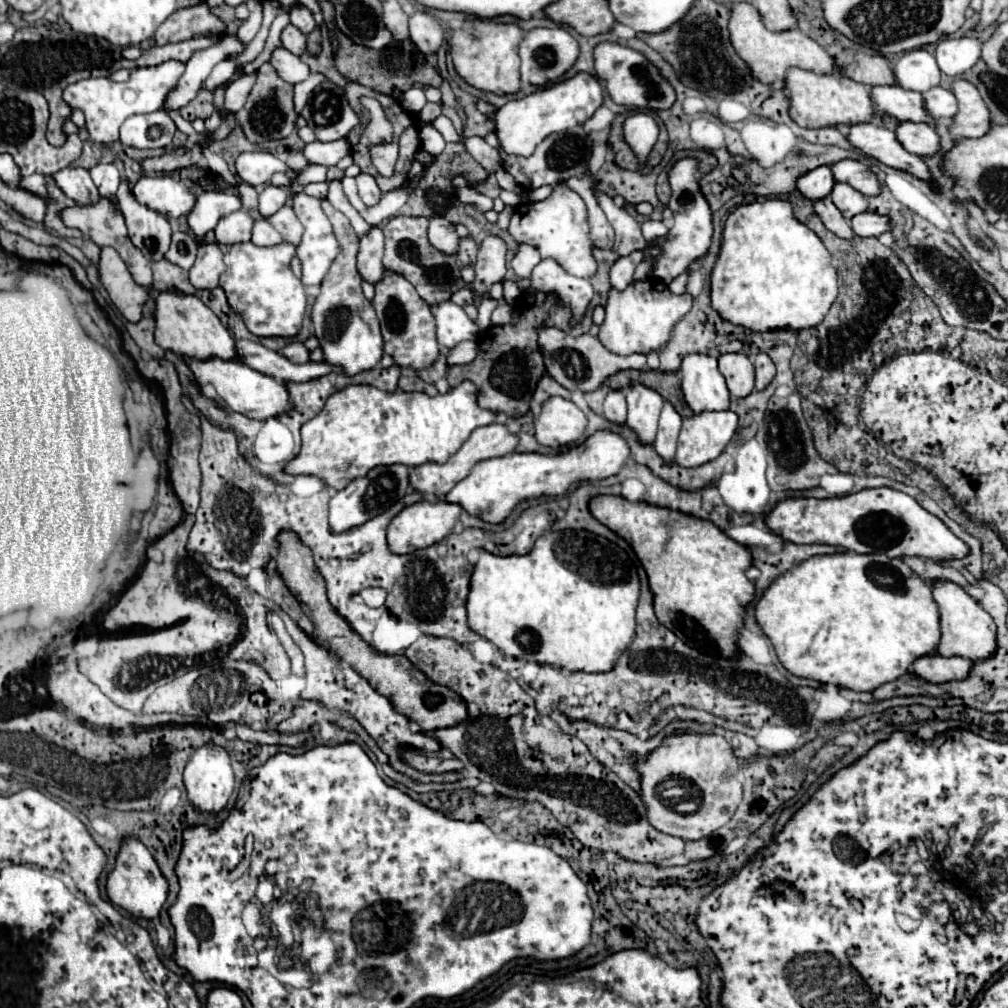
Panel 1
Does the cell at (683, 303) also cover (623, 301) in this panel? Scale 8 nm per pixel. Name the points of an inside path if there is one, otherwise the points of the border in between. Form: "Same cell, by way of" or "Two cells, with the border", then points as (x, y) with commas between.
Same cell, by way of (664, 307)

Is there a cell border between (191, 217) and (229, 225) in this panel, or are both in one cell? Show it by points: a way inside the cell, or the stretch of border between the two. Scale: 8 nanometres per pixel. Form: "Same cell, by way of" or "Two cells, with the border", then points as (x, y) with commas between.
Two cells, with the border (214, 231), (216, 229), (216, 226), (218, 225), (218, 222), (224, 216), (229, 216), (230, 214), (232, 214), (232, 212), (237, 212), (242, 208)

